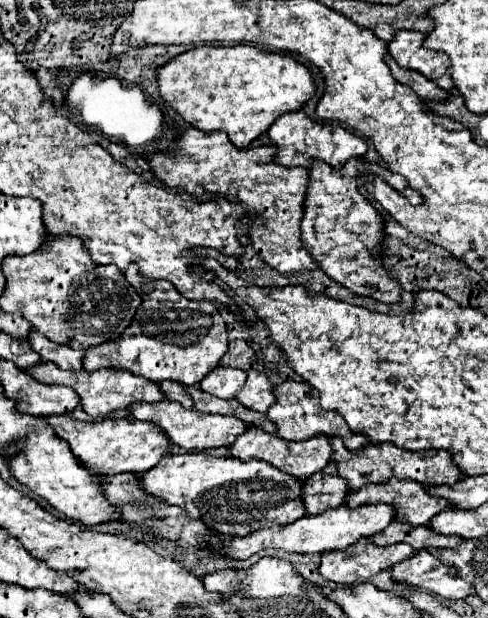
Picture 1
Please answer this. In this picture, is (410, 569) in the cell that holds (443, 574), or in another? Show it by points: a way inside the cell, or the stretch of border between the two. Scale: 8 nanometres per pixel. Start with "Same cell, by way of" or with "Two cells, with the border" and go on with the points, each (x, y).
Same cell, by way of (434, 575), (423, 578)

